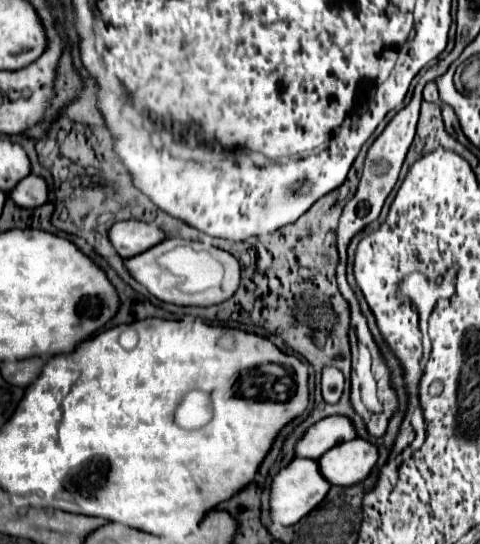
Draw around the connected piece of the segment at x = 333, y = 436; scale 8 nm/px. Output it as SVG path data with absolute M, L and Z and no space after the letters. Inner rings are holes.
M332 415L316 425L312 425L306 435L296 445L296 457L310 457L320 459L328 449L338 443L350 441L356 437L356 429L352 421L344 415Z

